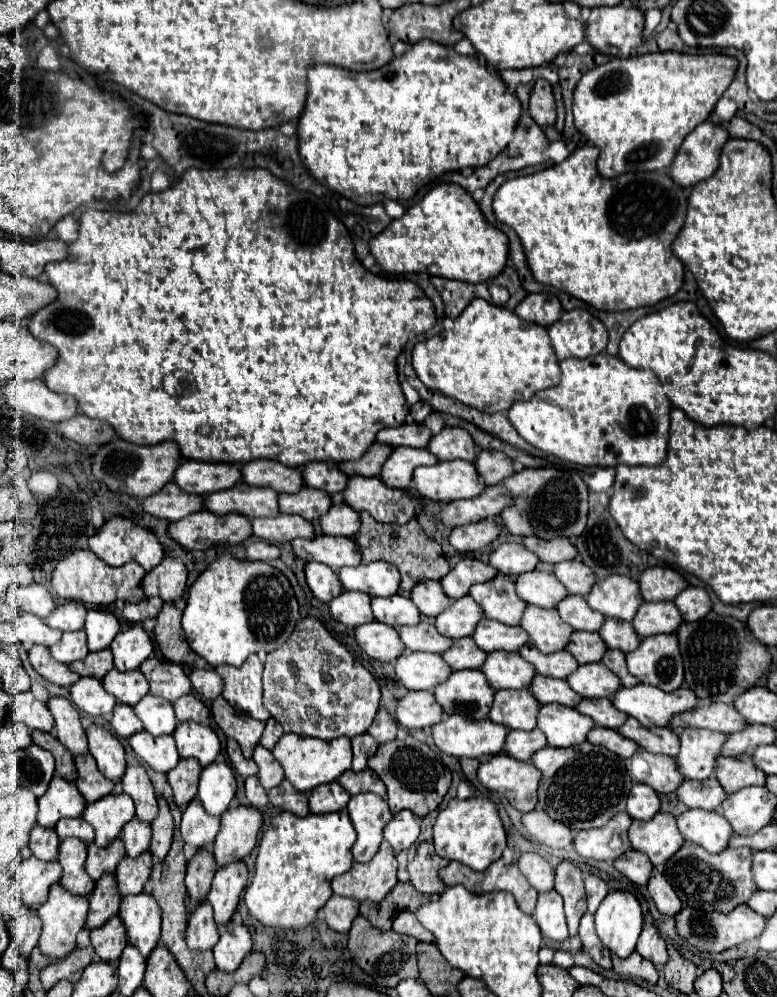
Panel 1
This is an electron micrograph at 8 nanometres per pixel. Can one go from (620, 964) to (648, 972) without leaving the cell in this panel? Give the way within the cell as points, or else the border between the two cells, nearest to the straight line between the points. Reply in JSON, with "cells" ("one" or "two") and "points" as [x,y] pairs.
{"cells":"one","points":[[634,969]]}

